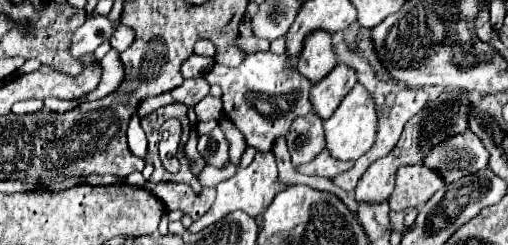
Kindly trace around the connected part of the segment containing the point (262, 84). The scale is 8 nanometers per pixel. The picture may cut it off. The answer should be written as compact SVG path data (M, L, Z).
M251 53L239 67L225 67L215 63L205 73L207 83L217 83L223 89L223 109L233 125L243 133L245 143L261 153L271 151L279 135L287 135L295 117L311 111L309 89L311 83L299 71L287 71L287 57L275 53Z

